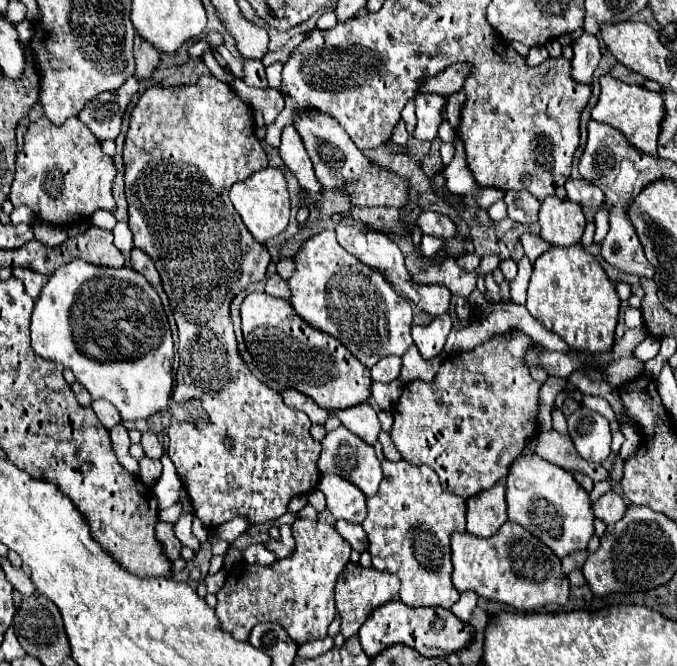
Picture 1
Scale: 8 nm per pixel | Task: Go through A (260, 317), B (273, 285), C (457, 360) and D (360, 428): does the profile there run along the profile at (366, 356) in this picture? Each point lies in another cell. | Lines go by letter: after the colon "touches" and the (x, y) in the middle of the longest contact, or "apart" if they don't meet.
A: touches (327, 334)
B: touches (288, 288)
C: apart
D: apart

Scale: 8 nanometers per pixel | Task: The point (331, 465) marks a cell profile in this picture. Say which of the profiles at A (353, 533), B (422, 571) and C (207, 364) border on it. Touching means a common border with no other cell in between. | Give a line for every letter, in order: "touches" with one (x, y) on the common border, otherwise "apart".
A: apart
B: touches (380, 482)
C: touches (317, 458)

